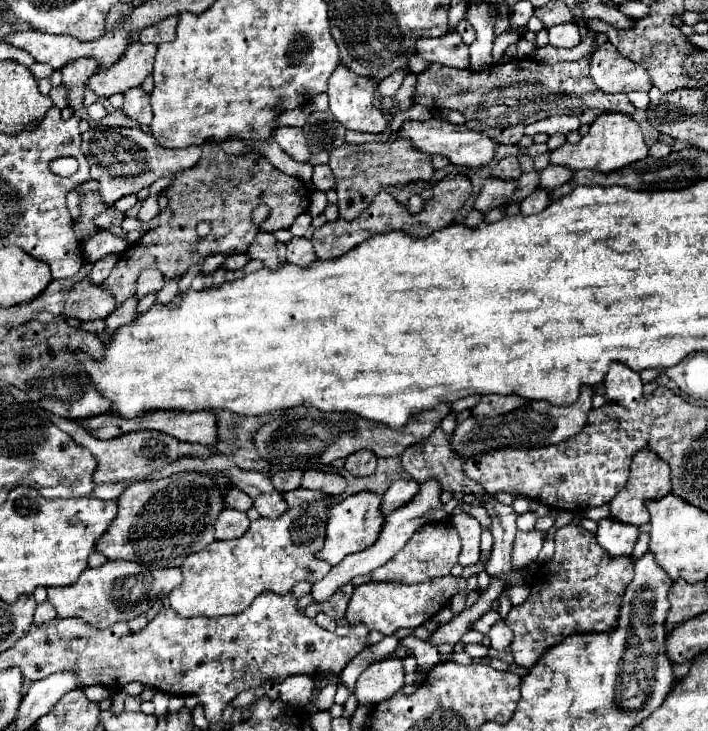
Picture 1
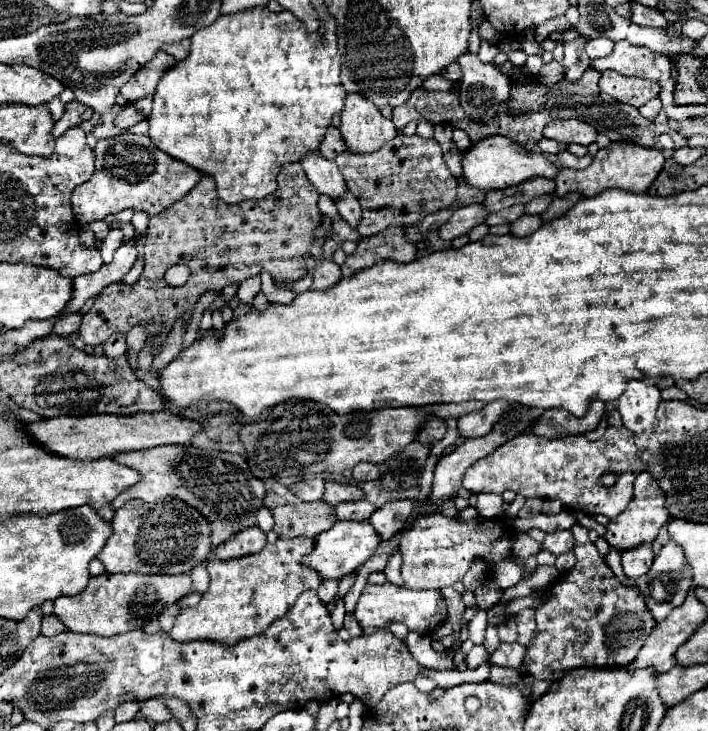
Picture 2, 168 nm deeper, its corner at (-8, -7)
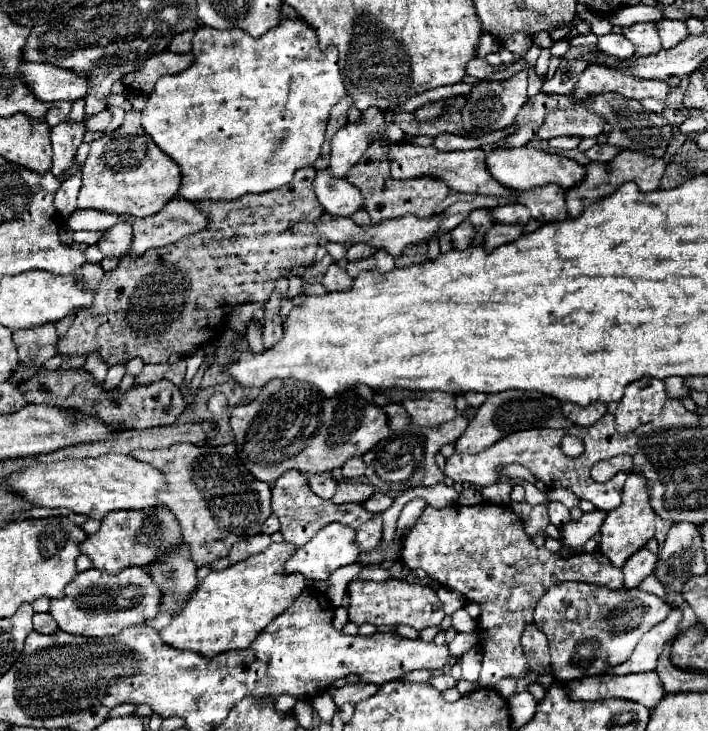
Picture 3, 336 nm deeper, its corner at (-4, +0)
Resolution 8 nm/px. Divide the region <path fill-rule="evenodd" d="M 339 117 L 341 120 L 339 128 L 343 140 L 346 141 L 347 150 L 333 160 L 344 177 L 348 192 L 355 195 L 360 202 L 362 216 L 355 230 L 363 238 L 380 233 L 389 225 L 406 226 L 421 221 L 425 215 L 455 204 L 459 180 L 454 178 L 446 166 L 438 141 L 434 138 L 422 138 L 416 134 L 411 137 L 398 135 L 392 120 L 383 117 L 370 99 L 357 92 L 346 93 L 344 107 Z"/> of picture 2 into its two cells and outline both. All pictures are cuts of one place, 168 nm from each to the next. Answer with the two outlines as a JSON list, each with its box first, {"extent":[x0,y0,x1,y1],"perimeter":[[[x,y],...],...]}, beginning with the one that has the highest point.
[{"extent":[339,92,398,153],"perimeter":[[[347,92],[339,114],[342,138],[348,151],[372,153],[398,135],[391,119],[380,114],[378,107],[357,92]]]},{"extent":[335,135,459,238],"perimeter":[[[396,135],[372,153],[344,150],[335,159],[348,192],[360,202],[362,216],[355,230],[363,238],[384,231],[389,225],[406,226],[425,215],[455,204],[459,180],[450,173],[438,141],[418,135]]]}]

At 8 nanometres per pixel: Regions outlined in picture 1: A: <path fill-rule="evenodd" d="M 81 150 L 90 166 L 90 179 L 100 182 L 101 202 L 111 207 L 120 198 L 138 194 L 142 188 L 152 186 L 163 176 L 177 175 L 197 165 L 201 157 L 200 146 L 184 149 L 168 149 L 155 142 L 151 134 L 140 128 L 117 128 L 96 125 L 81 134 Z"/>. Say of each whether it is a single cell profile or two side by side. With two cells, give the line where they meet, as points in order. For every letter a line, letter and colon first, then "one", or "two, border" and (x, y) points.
A: one

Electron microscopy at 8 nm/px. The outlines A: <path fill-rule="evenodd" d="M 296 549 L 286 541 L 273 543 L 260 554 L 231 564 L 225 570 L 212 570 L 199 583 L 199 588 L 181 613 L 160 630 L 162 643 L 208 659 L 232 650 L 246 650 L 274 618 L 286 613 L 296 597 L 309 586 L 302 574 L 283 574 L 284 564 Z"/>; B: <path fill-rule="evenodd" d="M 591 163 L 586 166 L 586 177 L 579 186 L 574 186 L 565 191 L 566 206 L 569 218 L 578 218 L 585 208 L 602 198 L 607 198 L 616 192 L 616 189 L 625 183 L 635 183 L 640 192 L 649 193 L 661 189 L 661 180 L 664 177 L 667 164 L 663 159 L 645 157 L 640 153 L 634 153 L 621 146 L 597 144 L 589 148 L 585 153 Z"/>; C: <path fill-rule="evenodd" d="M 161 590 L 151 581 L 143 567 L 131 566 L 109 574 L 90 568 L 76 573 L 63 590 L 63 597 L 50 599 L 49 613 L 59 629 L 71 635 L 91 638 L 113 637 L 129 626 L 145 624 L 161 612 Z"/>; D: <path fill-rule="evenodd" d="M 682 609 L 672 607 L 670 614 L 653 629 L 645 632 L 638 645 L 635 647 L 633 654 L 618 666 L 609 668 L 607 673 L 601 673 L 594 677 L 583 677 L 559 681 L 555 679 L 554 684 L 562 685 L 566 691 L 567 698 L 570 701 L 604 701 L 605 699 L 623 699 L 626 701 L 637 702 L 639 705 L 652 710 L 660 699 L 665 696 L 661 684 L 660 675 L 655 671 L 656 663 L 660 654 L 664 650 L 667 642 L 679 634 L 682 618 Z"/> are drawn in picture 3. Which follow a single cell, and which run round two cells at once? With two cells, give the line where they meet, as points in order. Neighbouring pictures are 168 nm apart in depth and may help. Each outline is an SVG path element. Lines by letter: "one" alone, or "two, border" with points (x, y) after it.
A: one
B: two, border (625, 149), (608, 161), (591, 162)
C: one
D: two, border (654, 671), (628, 673), (626, 675), (607, 673)

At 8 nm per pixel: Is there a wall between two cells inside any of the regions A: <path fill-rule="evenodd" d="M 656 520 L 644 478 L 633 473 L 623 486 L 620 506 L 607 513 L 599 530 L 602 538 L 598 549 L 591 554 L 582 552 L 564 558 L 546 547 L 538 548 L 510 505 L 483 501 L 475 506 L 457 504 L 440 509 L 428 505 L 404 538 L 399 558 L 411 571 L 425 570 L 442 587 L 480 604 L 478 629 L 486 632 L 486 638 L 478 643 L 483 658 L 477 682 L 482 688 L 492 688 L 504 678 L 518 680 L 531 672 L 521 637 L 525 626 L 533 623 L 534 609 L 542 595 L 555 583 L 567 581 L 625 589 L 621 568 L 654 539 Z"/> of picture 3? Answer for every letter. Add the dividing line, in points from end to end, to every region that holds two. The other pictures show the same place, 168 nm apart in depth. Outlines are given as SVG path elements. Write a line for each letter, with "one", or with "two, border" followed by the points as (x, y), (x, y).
A: two, border (597, 550), (609, 561), (620, 569)

